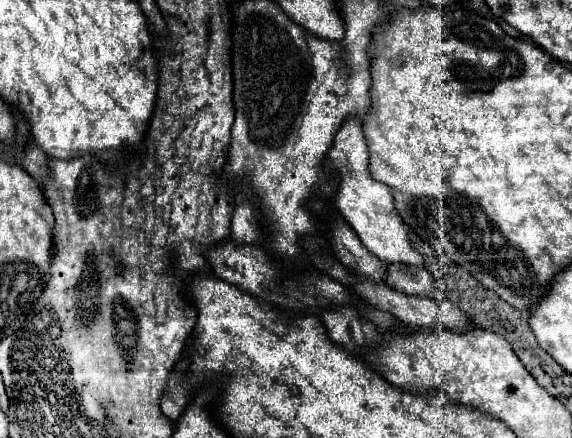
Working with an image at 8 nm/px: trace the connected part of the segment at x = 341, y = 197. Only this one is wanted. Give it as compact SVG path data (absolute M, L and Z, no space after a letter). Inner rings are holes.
M352 117L352 121L344 121L342 129L336 133L336 139L332 143L332 149L328 151L328 159L336 169L340 169L340 185L334 199L334 205L338 211L346 217L346 221L352 225L360 241L366 245L370 253L374 253L380 261L390 265L406 265L406 267L424 267L422 255L410 245L408 229L404 221L398 217L398 211L394 207L392 189L380 181L372 179L370 167L368 167L368 145L362 133L360 123Z

